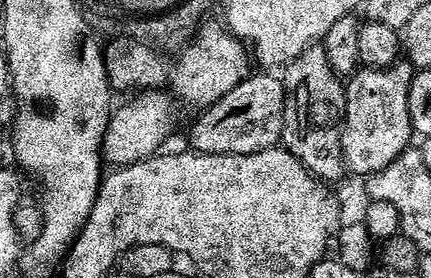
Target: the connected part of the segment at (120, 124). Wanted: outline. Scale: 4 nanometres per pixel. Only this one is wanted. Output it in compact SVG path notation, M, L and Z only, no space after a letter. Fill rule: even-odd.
M152 88L136 93L124 106L116 105L107 121L101 158L108 167L118 168L137 164L151 157L171 134L175 126L175 102L166 94L166 89Z

